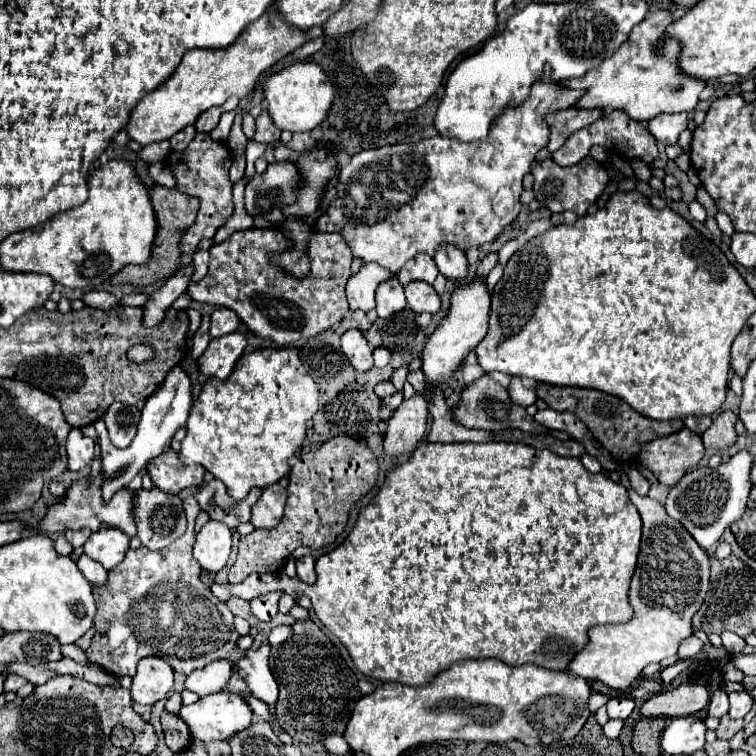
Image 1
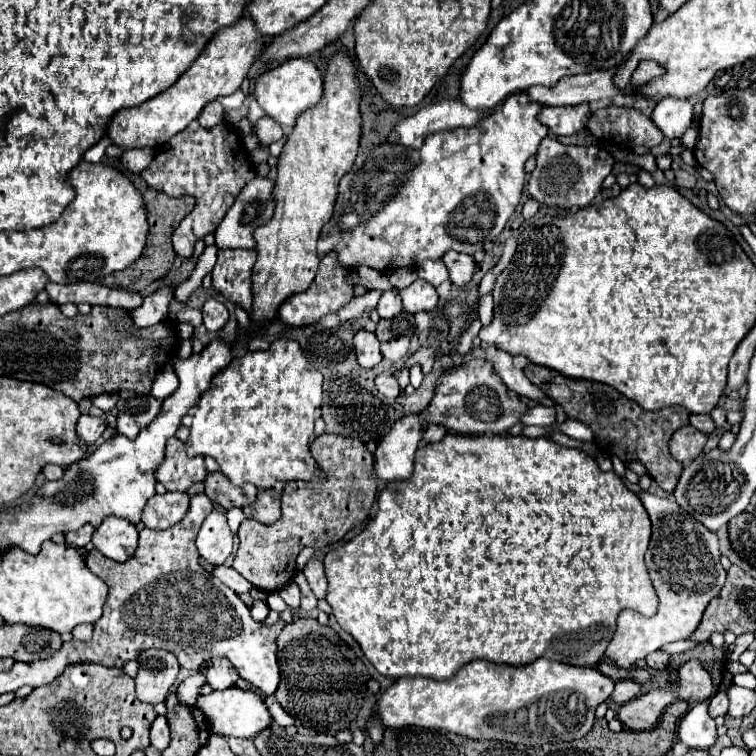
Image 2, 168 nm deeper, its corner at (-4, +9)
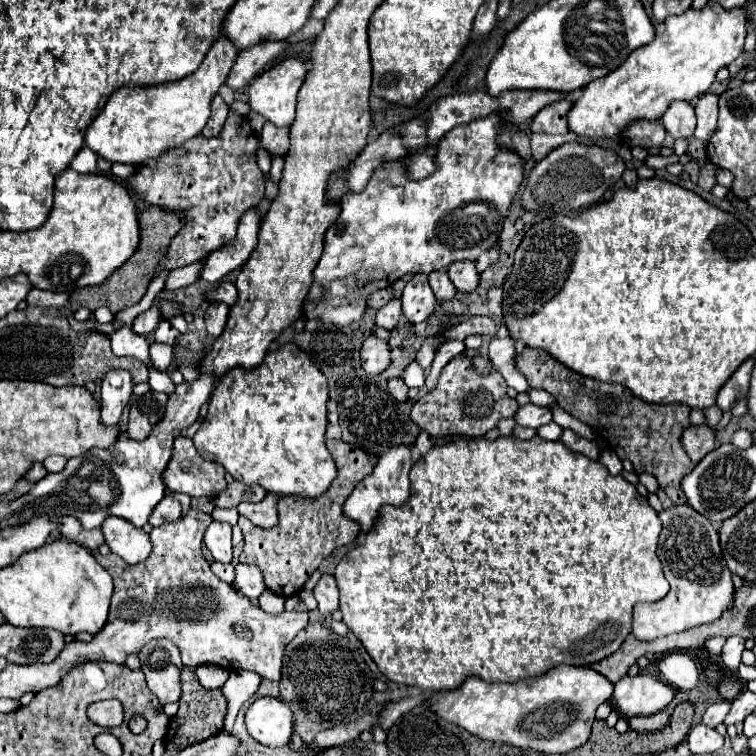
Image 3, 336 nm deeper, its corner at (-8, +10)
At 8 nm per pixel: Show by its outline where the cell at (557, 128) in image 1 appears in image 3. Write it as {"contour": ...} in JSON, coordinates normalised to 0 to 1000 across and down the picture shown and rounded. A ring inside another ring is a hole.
{"contour":[[[738,132],[733,138],[720,140],[701,164],[704,175],[722,175],[722,177],[749,177],[751,164],[749,164],[749,148],[757,140],[754,132]]]}

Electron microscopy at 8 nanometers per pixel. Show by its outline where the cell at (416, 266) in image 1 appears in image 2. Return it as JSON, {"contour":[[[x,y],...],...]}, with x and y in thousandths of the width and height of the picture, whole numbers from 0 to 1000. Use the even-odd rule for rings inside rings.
{"contour":[[[579,343],[579,345],[561,345],[558,351],[553,351],[553,366],[571,374],[574,380],[579,380],[585,372],[593,369],[593,356],[590,351]]]}

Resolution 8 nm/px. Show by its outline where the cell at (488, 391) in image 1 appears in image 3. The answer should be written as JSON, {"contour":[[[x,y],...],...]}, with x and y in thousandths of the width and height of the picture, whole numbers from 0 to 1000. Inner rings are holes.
{"contour":[[[606,468],[601,471],[582,495],[579,513],[569,521],[561,521],[545,540],[542,556],[563,571],[569,579],[590,579],[590,577],[622,577],[635,579],[646,569],[656,566],[664,553],[677,553],[685,542],[680,526],[669,521],[669,505],[661,492],[651,492],[638,500],[627,492],[624,474]]]}

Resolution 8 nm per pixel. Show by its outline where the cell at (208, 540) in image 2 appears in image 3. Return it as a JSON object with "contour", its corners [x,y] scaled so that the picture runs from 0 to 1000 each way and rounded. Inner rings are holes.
{"contour":[[[283,688],[270,706],[270,720],[280,730],[283,741],[304,743],[307,741],[307,696]]]}

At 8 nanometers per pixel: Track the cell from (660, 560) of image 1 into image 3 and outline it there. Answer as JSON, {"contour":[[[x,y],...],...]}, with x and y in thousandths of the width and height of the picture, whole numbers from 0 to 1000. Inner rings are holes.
{"contour":[[[910,667],[878,675],[873,680],[873,688],[878,698],[873,706],[870,735],[876,741],[878,759],[886,770],[886,783],[870,796],[841,799],[836,839],[844,847],[865,847],[926,825],[939,825],[968,804],[971,791],[968,762],[955,738],[950,704],[939,693],[939,688],[923,680]]]}

